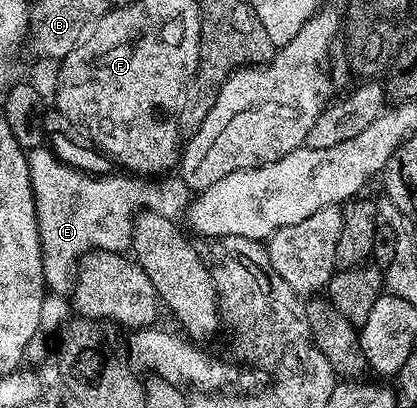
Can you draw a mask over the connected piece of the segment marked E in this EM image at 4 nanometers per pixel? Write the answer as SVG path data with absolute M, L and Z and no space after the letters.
M43 146L41 148L29 149L27 158L28 174L30 175L30 186L32 188L32 194L34 195L34 209L36 210L36 218L38 219L38 233L40 234L40 246L42 247L42 277L45 280L47 289L54 294L67 295L73 287L73 277L76 272L76 265L87 252L119 252L125 253L127 249L131 247L132 237L134 232L134 211L137 208L151 208L154 212L159 212L162 216L178 216L181 217L185 213L186 209L190 206L192 199L192 193L190 187L184 183L180 178L174 178L174 180L166 180L162 185L154 184L158 182L147 183L145 179L135 178L130 174L121 174L122 176L114 176L115 174L87 174L77 168L73 168L71 164L66 164L62 160L58 159L49 147Z

